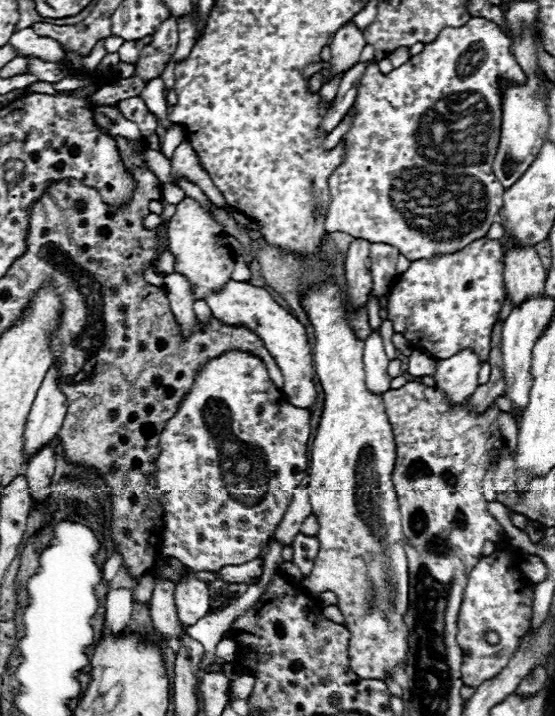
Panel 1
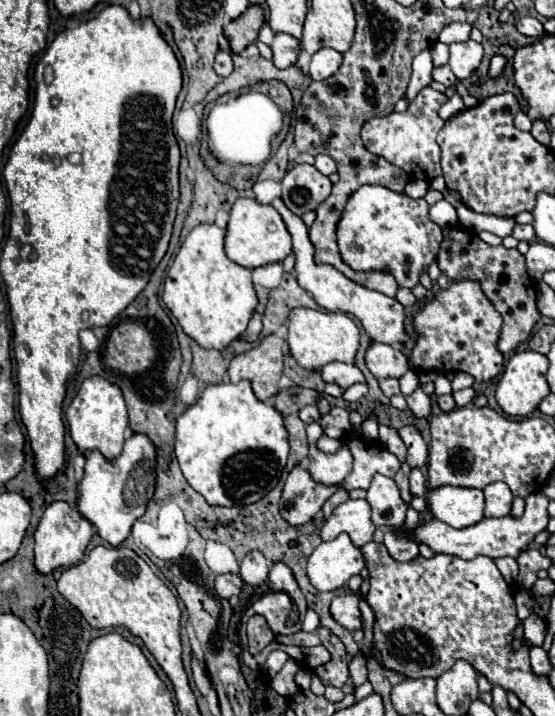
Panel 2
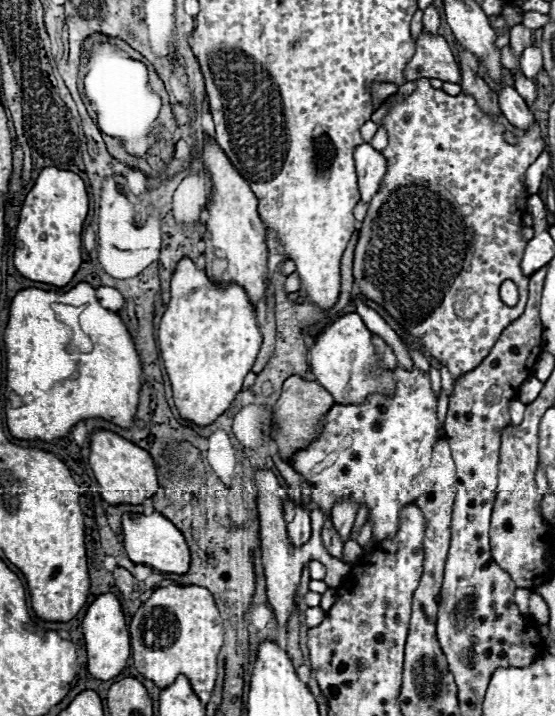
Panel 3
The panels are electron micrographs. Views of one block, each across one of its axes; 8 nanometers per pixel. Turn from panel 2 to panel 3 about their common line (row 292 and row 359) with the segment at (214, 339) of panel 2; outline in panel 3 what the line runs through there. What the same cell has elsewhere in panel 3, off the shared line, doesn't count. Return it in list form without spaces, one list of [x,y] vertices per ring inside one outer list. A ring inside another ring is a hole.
[[[182,258],[170,280],[170,302],[160,320],[158,346],[180,416],[194,424],[206,426],[212,424],[220,414],[224,414],[234,402],[236,394],[242,390],[244,376],[252,370],[254,360],[260,352],[262,332],[258,330],[256,310],[250,302],[250,296],[240,284],[230,282],[228,288],[224,288],[212,282],[202,268],[196,268],[190,258]]]

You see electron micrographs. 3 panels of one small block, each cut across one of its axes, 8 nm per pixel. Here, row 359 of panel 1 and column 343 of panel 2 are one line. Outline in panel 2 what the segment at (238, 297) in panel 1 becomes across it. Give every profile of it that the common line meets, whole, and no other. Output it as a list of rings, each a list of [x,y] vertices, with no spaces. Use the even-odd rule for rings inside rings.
[[[276,198],[272,202],[272,206],[278,210],[278,214],[282,216],[292,242],[294,242],[294,256],[296,256],[296,278],[298,284],[310,292],[314,296],[314,300],[330,310],[330,312],[344,312],[344,314],[352,314],[360,320],[362,328],[366,330],[366,334],[374,340],[374,342],[384,342],[384,344],[396,344],[396,342],[404,342],[406,334],[404,334],[404,306],[400,306],[400,302],[396,302],[390,296],[384,296],[380,292],[374,292],[370,288],[362,288],[360,284],[354,284],[354,280],[342,276],[342,272],[338,272],[336,268],[330,268],[330,264],[316,264],[314,262],[314,244],[310,244],[310,228],[302,222],[300,216],[294,216],[286,204],[282,204],[280,198]]]

